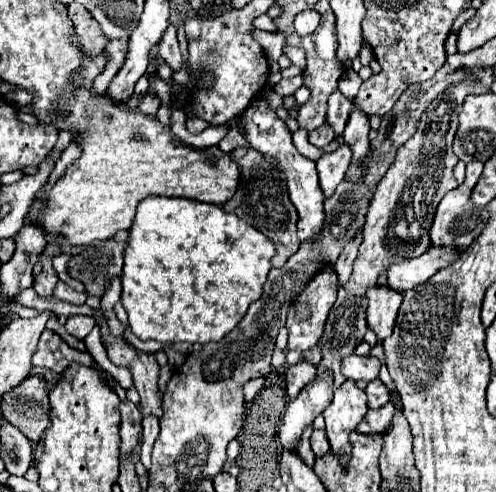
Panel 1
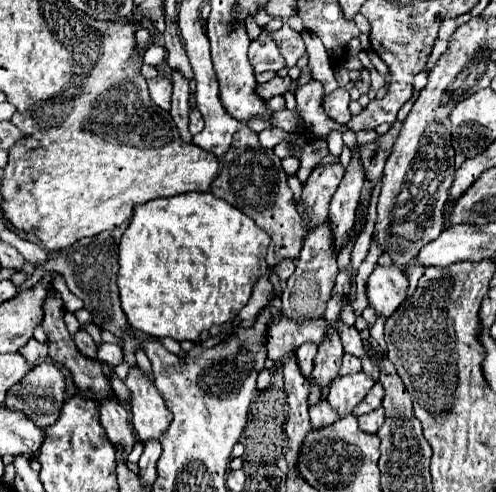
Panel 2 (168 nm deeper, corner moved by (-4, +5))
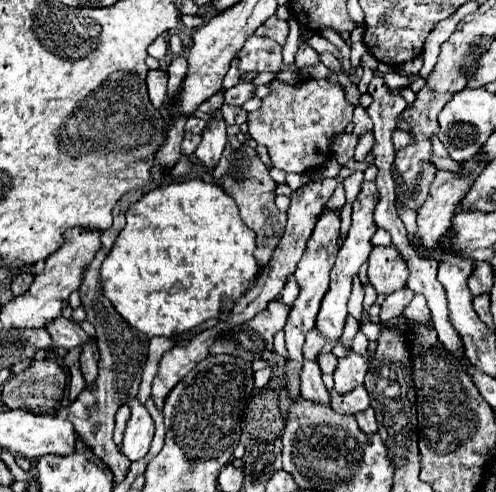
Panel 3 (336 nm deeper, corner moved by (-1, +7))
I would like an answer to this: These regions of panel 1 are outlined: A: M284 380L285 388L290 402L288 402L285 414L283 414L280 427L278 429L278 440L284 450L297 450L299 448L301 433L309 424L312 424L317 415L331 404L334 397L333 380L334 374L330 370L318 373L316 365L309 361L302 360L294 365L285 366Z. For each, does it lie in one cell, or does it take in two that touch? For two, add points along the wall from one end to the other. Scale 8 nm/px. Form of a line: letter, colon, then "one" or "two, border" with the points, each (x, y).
A: two, border (318, 373), (304, 387), (290, 400)

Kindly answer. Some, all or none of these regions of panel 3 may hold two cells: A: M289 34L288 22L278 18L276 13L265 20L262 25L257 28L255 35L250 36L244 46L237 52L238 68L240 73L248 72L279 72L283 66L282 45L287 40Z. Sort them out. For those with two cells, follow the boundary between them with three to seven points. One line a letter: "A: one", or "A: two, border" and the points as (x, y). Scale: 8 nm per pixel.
A: two, border (255, 35), (271, 38), (281, 46)

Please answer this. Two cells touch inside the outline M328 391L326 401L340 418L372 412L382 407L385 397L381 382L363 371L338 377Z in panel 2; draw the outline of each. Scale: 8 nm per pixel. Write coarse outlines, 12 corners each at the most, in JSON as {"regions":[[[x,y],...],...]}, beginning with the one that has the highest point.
{"regions":[[[365,372],[340,376],[326,401],[338,417],[353,415],[375,379]],[[381,382],[353,409],[356,417],[382,407],[385,389]]]}

